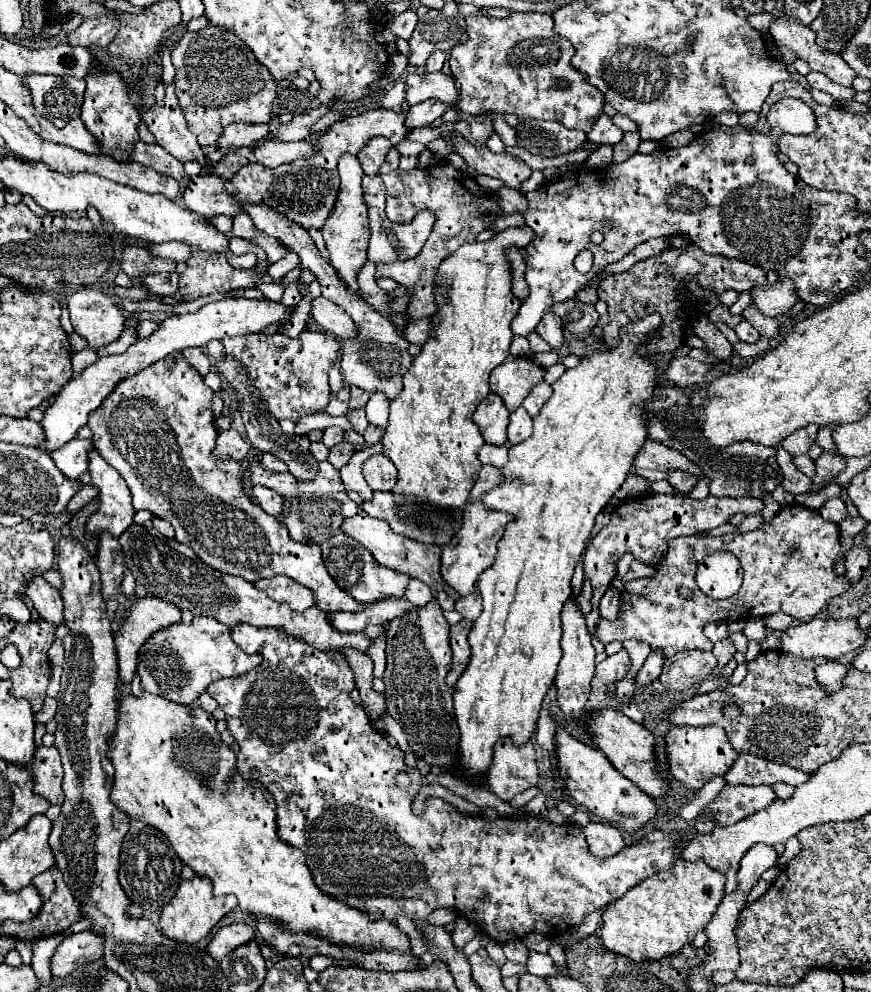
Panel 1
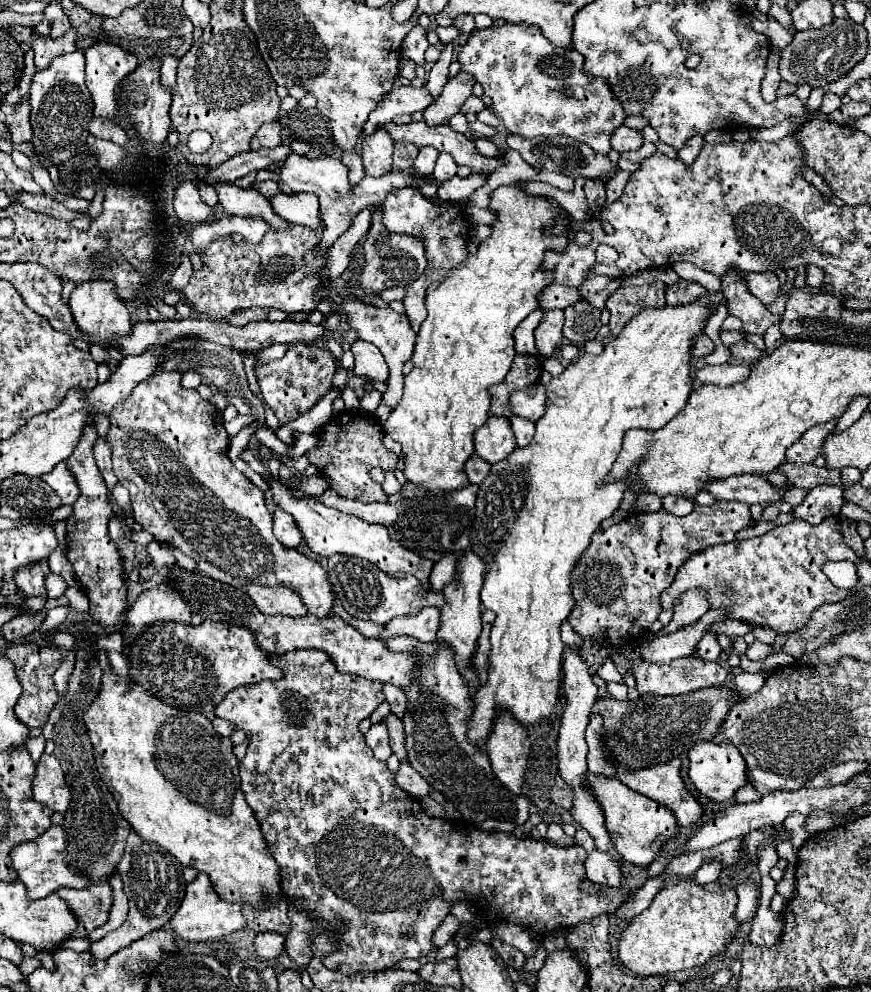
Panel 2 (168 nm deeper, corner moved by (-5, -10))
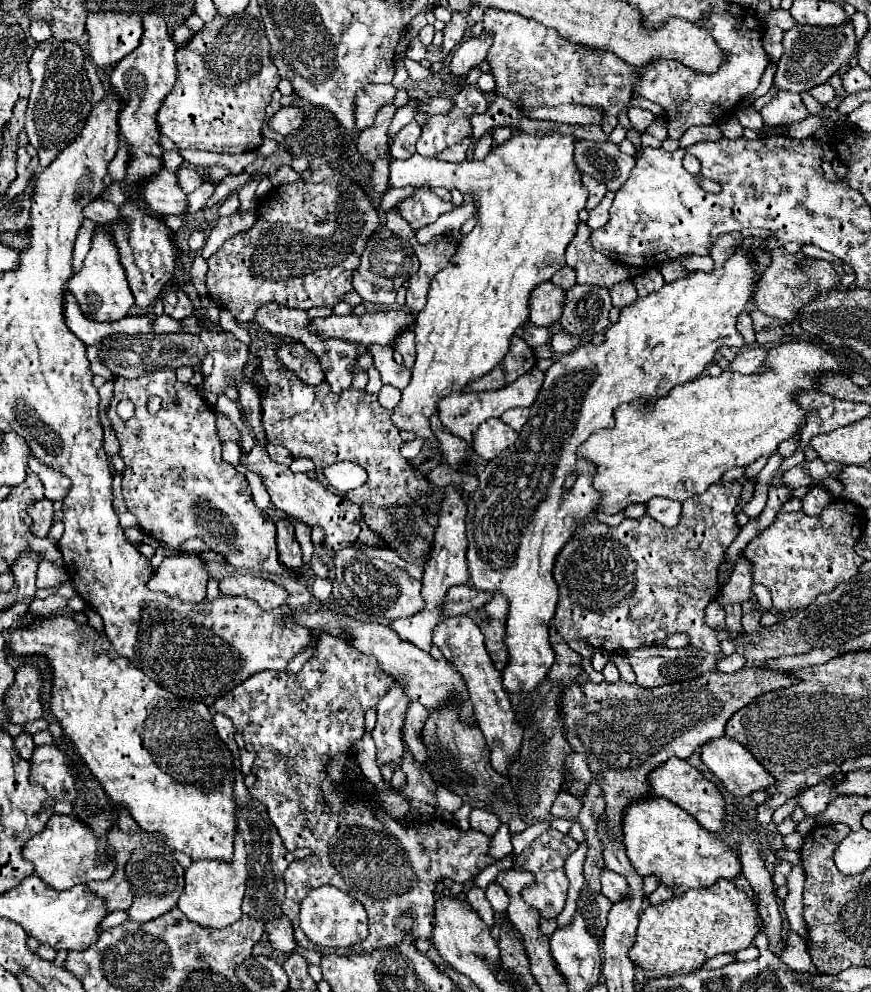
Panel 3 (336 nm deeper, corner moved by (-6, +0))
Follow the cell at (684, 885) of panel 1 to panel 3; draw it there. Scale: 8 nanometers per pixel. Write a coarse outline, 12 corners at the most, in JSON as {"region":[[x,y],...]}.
{"region":[[731,880],[639,920],[633,964],[699,970],[753,944],[759,916]]}

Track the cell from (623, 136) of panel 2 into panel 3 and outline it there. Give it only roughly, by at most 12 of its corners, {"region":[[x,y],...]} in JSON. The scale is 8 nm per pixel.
{"region":[[629,108],[631,128],[643,134],[655,118],[649,110]]}

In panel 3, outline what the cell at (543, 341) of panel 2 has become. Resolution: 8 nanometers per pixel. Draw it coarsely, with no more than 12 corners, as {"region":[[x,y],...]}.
{"region":[[551,282],[533,290],[529,320],[549,328],[563,314],[565,290]]}

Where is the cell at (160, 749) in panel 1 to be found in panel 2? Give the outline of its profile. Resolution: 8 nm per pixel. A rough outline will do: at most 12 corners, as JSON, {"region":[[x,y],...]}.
{"region":[[98,652],[96,768],[138,836],[256,904],[280,880],[230,738]]}

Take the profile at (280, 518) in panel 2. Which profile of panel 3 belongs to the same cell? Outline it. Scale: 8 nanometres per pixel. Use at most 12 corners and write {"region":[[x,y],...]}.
{"region":[[285,516],[277,522],[279,560],[299,572],[303,566],[295,526]]}

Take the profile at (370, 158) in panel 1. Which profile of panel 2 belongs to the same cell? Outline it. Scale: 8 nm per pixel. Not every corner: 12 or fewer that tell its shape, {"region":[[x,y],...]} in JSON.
{"region":[[384,128],[362,140],[366,174],[392,170],[394,140]]}

